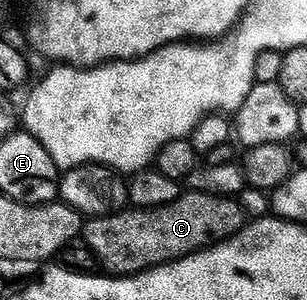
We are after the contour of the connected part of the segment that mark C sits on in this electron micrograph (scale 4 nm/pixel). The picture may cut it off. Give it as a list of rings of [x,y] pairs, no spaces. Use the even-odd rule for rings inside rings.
[[[184,192],[165,207],[136,209],[128,207],[107,217],[90,218],[83,226],[82,240],[104,265],[108,274],[133,277],[158,265],[168,265],[194,253],[200,253],[212,242],[227,241],[248,224],[249,216],[233,197],[214,197],[208,193]]]

